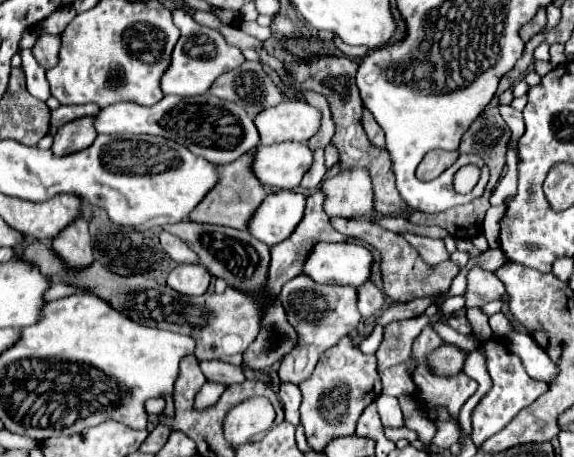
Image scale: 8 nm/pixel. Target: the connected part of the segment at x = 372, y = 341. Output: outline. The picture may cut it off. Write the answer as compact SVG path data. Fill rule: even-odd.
M376 326L374 332L372 332L368 338L364 338L364 340L360 342L360 350L366 352L366 354L374 354L374 352L378 350L380 340L382 340L382 330L384 330L382 326Z

